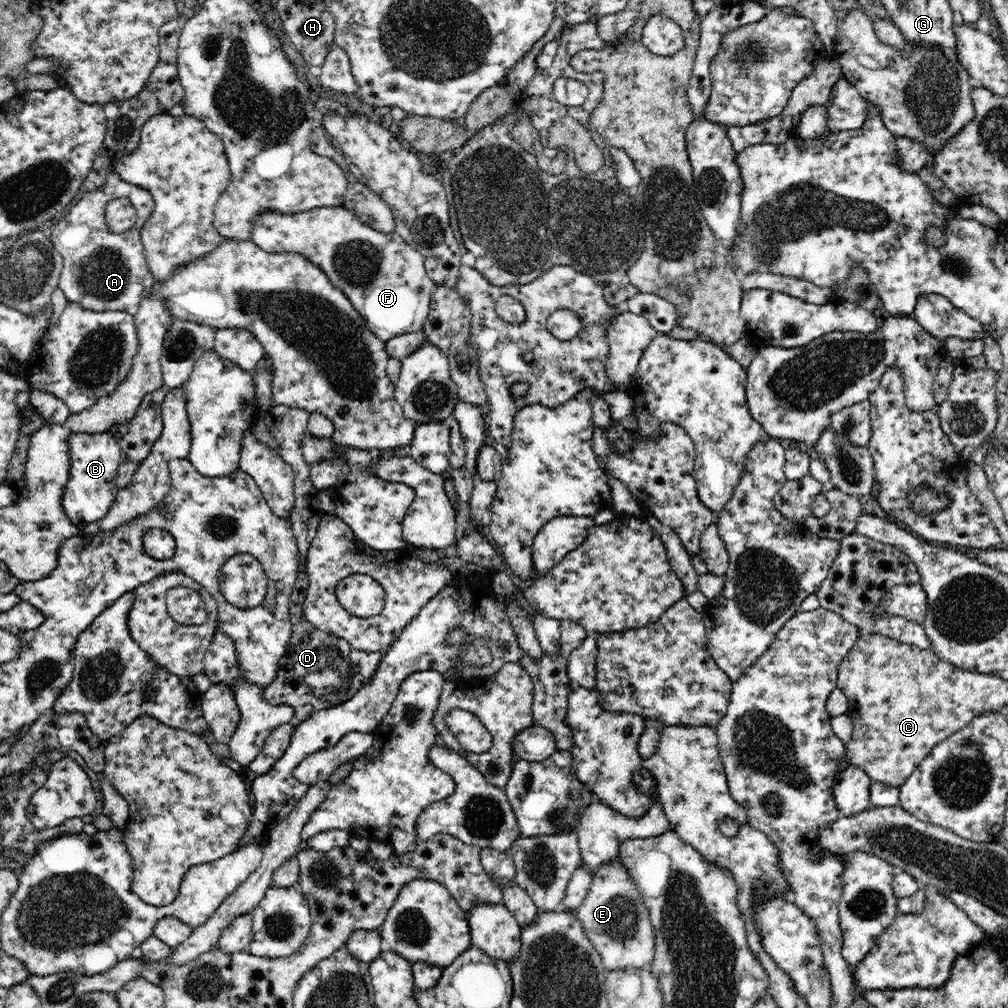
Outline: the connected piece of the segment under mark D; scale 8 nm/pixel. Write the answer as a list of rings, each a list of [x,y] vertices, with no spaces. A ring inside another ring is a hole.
[[[301,573],[295,582],[291,594],[290,622],[292,636],[287,652],[279,662],[276,678],[263,690],[265,699],[274,706],[286,704],[294,710],[290,722],[277,726],[266,739],[260,754],[246,767],[255,774],[265,774],[272,770],[275,762],[283,756],[290,744],[294,729],[312,713],[322,709],[331,709],[350,700],[363,685],[363,678],[356,662],[351,662],[351,646],[349,642],[318,630],[312,623],[304,622],[300,606],[303,604],[309,577]]]

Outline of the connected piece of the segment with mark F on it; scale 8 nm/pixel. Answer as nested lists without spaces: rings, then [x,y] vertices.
[[[328,206],[322,208],[316,208],[314,210],[306,212],[298,212],[298,214],[282,214],[281,212],[276,212],[275,210],[268,210],[268,212],[262,212],[254,226],[252,226],[251,241],[257,244],[262,250],[266,250],[272,254],[278,254],[278,252],[295,252],[296,254],[301,254],[305,256],[310,262],[313,262],[316,266],[320,267],[320,270],[324,271],[324,274],[328,275],[328,280],[352,303],[352,307],[361,314],[361,317],[365,321],[366,327],[377,335],[377,338],[382,339],[384,344],[387,340],[394,339],[398,336],[404,334],[422,332],[424,324],[428,320],[430,312],[430,300],[432,298],[432,289],[436,285],[435,282],[427,275],[427,270],[425,269],[425,258],[420,251],[412,248],[396,231],[389,233],[383,233],[379,230],[374,230],[374,228],[364,224],[360,221],[360,217],[356,217],[356,213],[352,210],[348,210],[346,207],[338,206]]]

